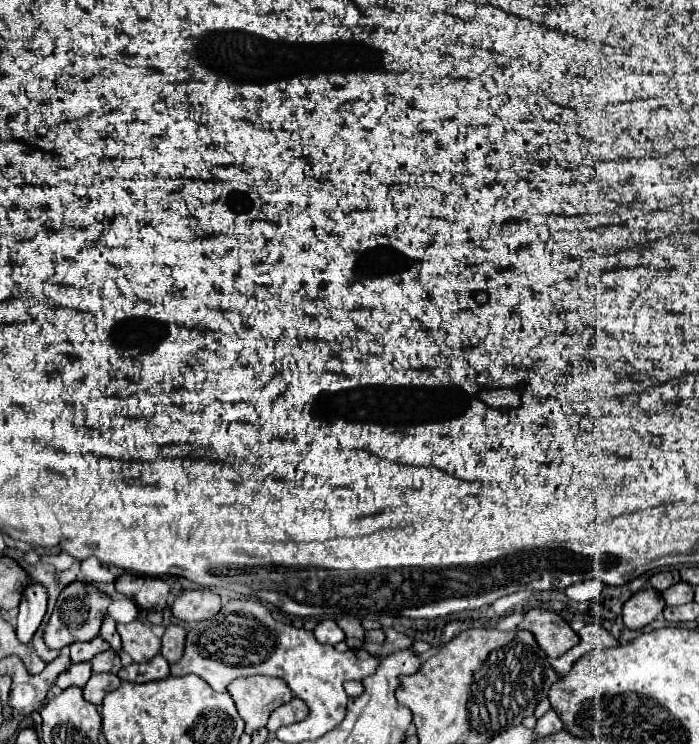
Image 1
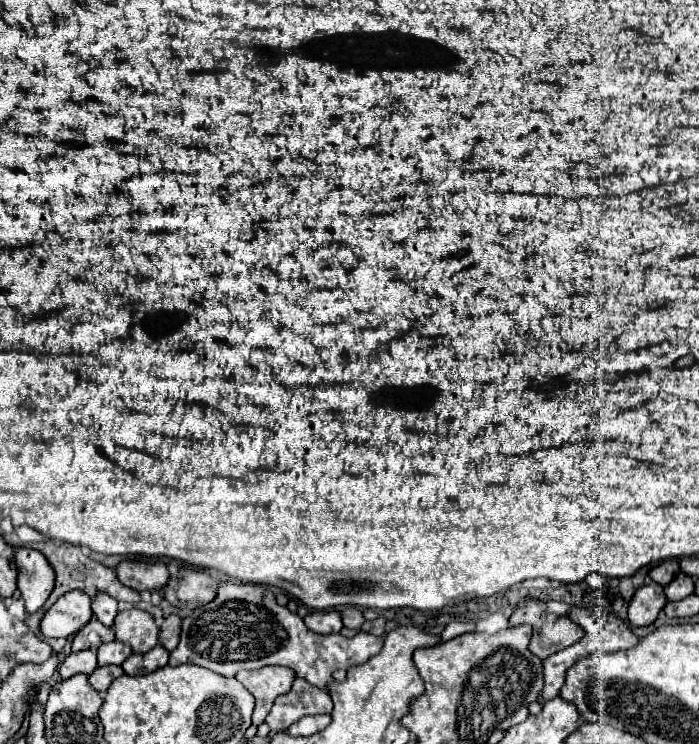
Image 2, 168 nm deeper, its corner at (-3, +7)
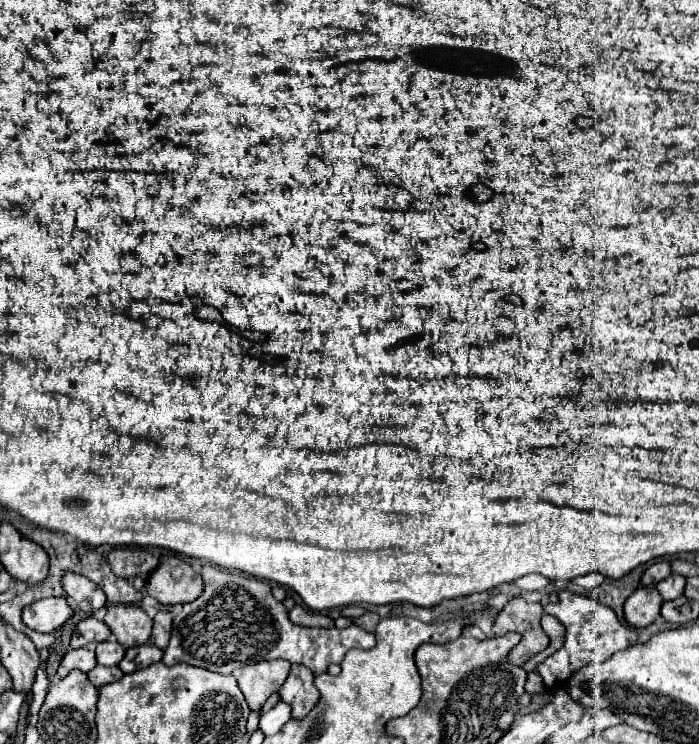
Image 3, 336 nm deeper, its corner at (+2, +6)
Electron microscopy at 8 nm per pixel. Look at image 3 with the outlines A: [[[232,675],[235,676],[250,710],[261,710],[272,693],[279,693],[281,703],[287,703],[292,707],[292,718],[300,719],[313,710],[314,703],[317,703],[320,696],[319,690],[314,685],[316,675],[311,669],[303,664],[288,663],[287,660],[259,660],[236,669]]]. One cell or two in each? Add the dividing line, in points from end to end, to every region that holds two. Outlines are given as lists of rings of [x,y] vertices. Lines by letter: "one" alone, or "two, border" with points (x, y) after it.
A: two, border (292, 664), (286, 678), (278, 692)

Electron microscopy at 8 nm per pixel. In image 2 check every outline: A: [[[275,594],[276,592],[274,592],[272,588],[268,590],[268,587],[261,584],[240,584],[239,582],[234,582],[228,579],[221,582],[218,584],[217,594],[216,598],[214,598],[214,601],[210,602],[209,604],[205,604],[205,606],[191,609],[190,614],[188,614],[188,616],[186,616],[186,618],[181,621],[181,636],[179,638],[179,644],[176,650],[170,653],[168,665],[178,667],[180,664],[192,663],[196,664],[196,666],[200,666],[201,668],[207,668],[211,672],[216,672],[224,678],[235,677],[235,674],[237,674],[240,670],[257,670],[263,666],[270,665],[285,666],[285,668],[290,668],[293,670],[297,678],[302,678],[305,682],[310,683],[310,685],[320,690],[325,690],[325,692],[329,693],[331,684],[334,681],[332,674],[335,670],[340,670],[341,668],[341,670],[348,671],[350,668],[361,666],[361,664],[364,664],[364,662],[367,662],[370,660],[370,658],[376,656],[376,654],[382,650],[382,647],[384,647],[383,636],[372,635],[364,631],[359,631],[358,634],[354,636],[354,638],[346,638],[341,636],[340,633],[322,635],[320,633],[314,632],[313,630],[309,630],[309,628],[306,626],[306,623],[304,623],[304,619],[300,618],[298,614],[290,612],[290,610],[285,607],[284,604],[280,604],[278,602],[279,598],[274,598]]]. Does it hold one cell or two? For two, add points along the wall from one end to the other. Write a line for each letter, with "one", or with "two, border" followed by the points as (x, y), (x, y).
A: one

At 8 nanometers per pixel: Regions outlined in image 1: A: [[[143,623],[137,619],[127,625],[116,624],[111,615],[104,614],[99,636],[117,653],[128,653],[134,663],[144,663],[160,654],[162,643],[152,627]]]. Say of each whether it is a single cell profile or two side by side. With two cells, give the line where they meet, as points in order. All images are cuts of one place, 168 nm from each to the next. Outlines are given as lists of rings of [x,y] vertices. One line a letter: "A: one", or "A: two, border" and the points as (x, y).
A: two, border (116, 624), (115, 629), (119, 635), (122, 651)

